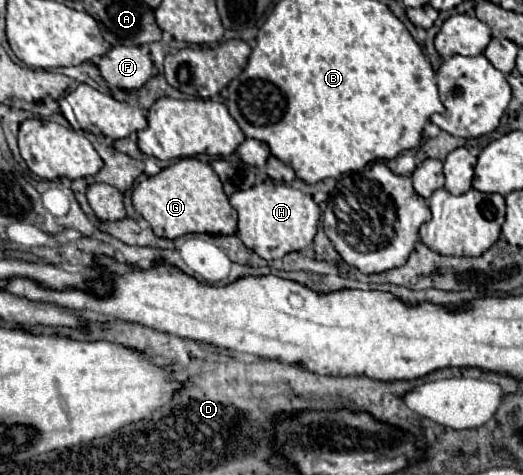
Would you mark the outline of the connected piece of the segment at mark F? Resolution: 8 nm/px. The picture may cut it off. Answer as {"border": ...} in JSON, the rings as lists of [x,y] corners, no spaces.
{"border":[[[114,46],[98,58],[102,78],[122,90],[142,88],[152,76],[152,60],[138,46]]]}

